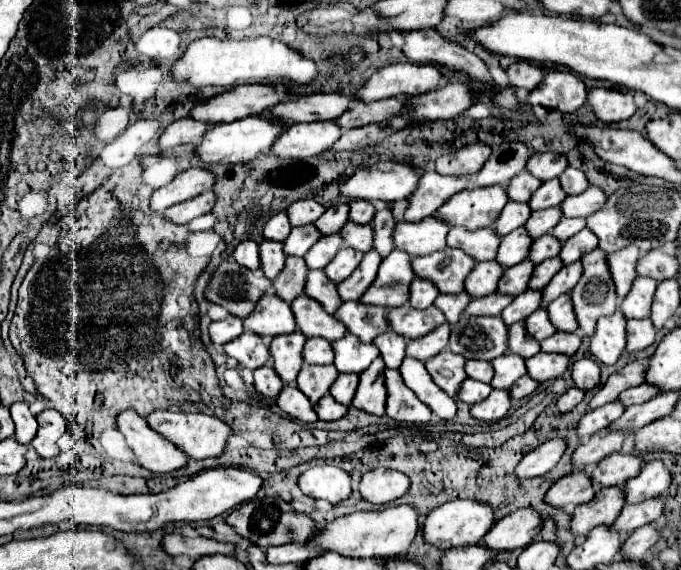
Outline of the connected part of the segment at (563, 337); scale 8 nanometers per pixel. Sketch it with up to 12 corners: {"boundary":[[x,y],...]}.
{"boundary":[[556,332],[540,342],[542,352],[572,356],[580,346],[576,334]]}

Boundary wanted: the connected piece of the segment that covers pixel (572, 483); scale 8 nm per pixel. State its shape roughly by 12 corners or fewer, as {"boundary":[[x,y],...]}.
{"boundary":[[572,472],[552,484],[544,502],[574,508],[594,496],[592,480]]}

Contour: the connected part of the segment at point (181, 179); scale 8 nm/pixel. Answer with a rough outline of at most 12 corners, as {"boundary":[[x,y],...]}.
{"boundary":[[204,168],[180,172],[154,190],[150,208],[166,208],[212,190]]}

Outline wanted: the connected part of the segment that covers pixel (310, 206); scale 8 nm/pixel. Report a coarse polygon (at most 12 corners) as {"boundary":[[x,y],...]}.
{"boundary":[[296,200],[286,214],[292,226],[306,226],[324,214],[316,200]]}

